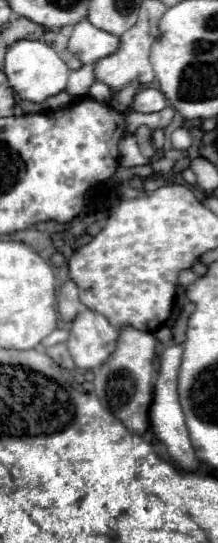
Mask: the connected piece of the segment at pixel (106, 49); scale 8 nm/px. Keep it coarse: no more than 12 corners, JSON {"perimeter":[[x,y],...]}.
{"perimeter":[[76,23],[68,49],[92,65],[112,55],[120,37],[94,27]]}

